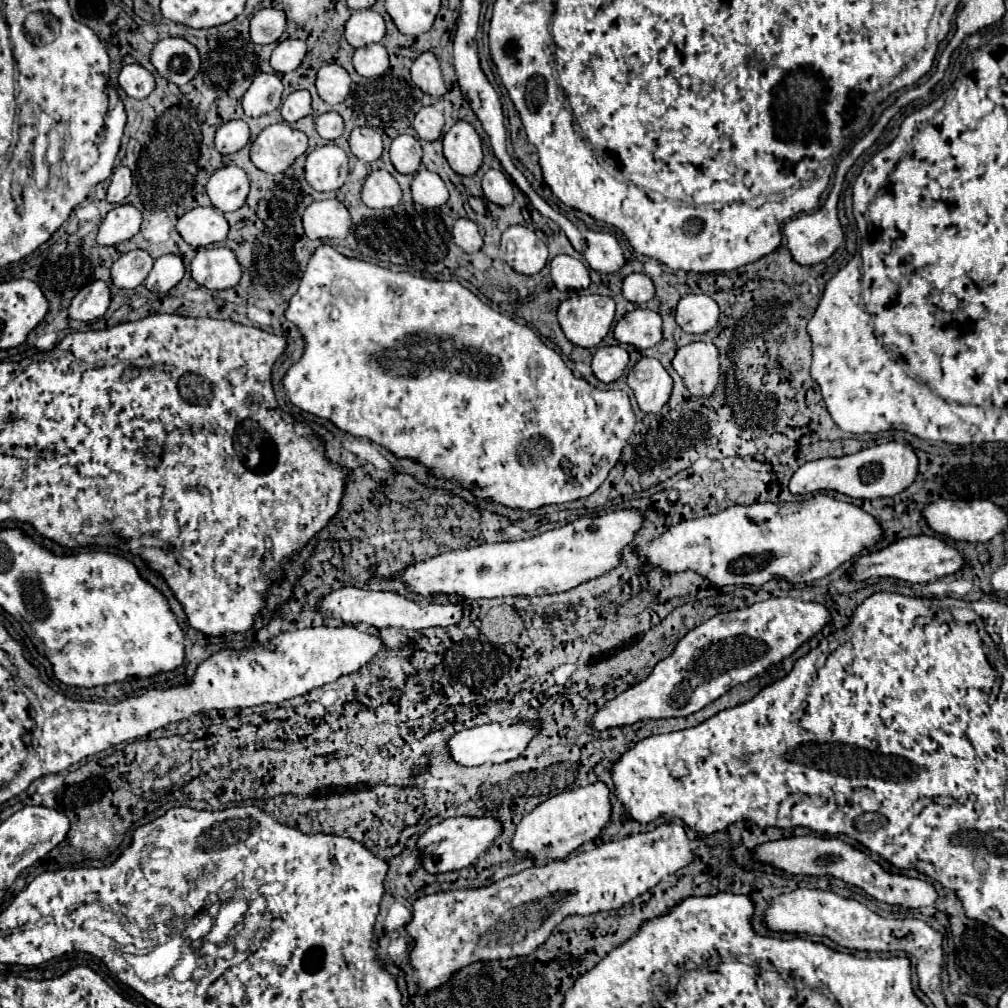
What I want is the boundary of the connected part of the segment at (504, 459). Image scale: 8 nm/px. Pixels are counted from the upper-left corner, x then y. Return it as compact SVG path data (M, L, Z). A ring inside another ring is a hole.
M322 245L312 255L306 267L306 273L300 281L298 293L290 299L286 319L292 321L300 329L306 341L302 359L288 369L282 381L288 391L286 393L288 399L296 407L312 415L322 415L322 419L332 421L338 429L350 435L368 437L370 441L392 451L396 457L418 459L434 475L458 481L464 487L472 489L476 497L492 499L494 503L502 503L506 507L520 507L524 511L532 511L542 505L566 503L566 501L576 501L576 499L592 495L604 483L610 469L620 459L620 453L636 425L630 399L624 391L600 391L592 387L588 381L576 379L574 373L562 361L562 357L554 349L546 347L530 327L520 325L514 319L494 311L486 303L482 303L472 291L462 287L458 281L434 281L434 279L414 277L406 271L395 272L382 269L378 265L372 265L360 259L348 259L340 255L332 245ZM522 441L524 441L524 457L518 457L518 447Z

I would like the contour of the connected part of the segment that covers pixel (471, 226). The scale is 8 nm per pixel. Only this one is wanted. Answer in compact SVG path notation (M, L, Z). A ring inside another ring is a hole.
M458 219L452 231L452 237L454 237L454 243L466 253L476 253L482 249L482 237L478 233L476 223L470 219Z

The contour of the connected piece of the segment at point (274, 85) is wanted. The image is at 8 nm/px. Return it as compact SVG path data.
M276 73L258 75L242 97L244 113L248 117L266 115L274 111L280 103L282 103L282 81Z

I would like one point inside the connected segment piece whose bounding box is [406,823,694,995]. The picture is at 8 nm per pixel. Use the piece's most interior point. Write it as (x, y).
(452, 930)

